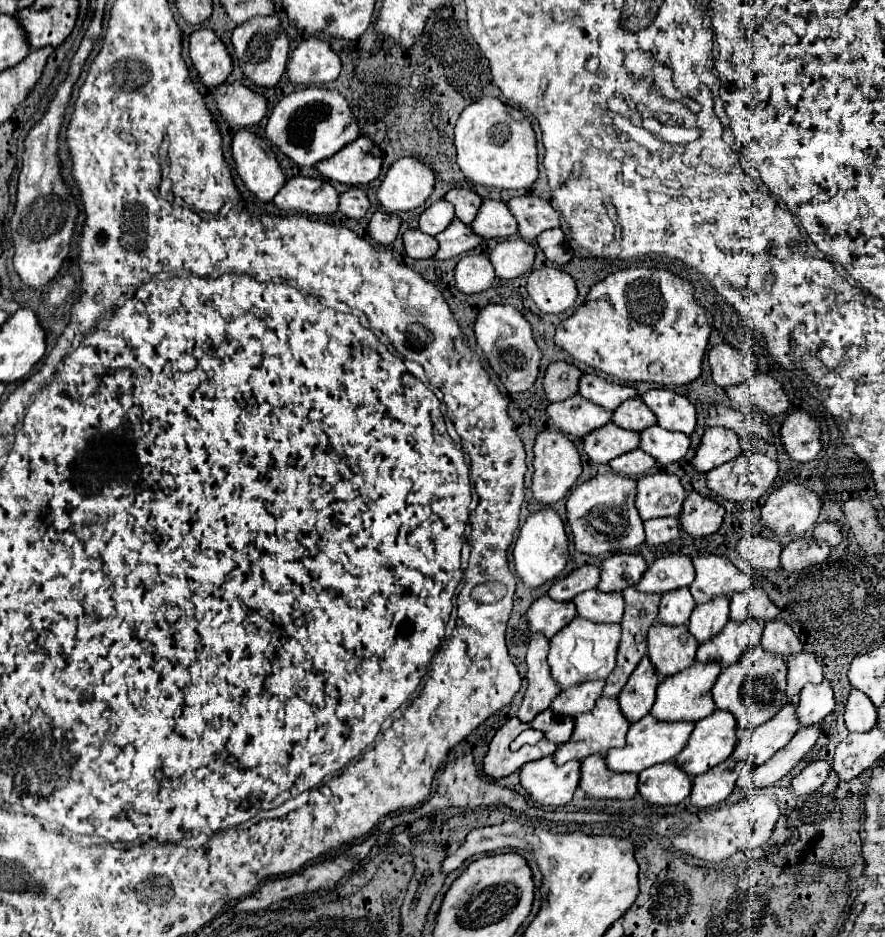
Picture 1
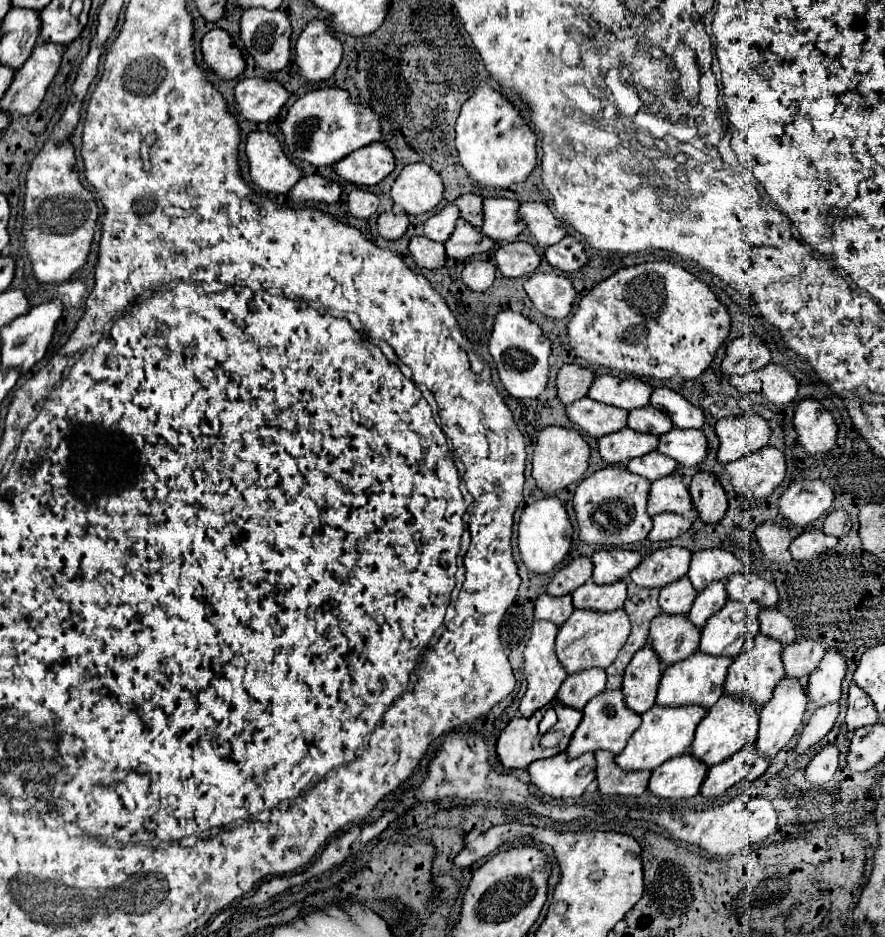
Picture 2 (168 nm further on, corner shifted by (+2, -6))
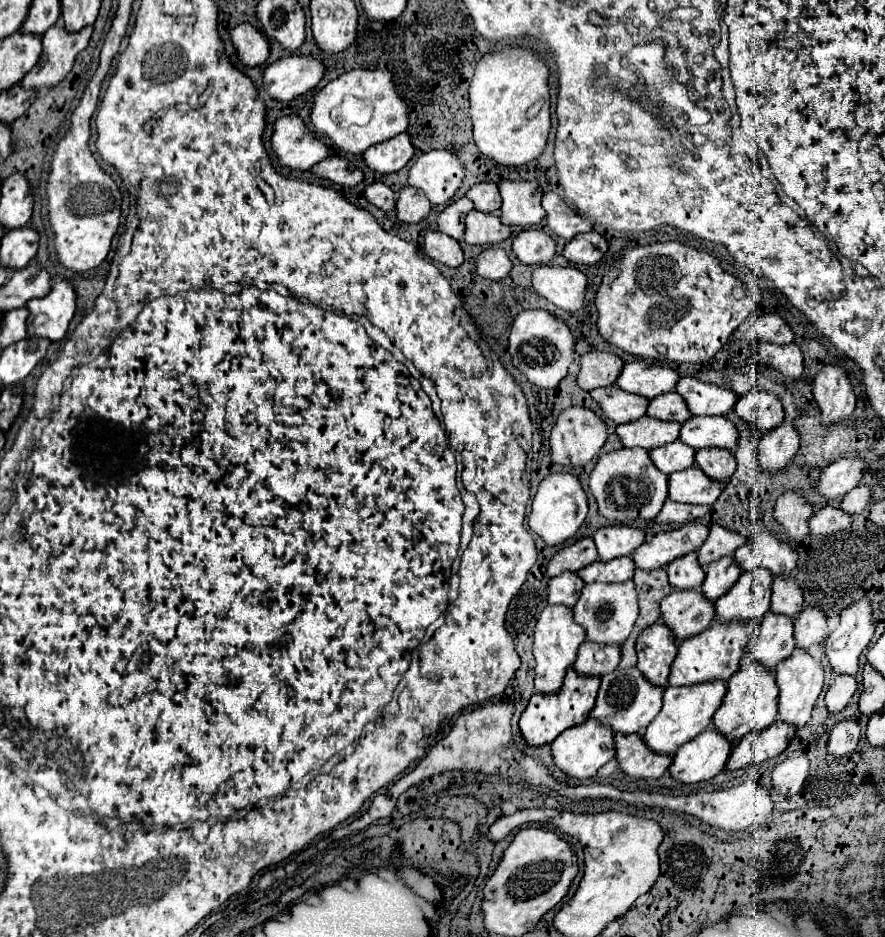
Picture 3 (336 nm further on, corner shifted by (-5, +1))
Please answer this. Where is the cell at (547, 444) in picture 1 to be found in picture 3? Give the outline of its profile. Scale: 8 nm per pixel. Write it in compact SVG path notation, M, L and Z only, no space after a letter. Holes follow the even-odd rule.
M571 406L559 414L557 424L551 432L553 462L561 466L583 466L599 454L605 440L607 440L607 424L591 408Z

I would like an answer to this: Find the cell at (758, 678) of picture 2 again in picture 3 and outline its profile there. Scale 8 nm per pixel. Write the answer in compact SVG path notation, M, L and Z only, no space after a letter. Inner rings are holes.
M769 610L763 616L759 634L749 642L749 650L765 668L775 670L775 666L795 650L793 618L779 616L777 612Z

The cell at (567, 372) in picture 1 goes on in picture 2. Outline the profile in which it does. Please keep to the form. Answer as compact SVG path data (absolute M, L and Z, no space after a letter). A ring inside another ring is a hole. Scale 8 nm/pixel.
M562 365L556 375L556 393L558 399L568 405L572 401L578 401L586 397L588 387L592 385L594 373L588 367L578 365Z

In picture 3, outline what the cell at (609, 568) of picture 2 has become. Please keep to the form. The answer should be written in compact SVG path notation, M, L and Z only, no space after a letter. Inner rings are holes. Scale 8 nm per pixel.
M613 524L599 528L593 534L593 540L599 550L599 558L603 562L613 560L617 556L629 556L639 548L645 540L645 532L641 528L633 528L627 524Z

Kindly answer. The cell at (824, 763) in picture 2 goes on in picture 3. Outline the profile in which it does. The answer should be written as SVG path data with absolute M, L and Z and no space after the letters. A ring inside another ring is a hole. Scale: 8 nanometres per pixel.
M847 718L841 720L833 726L831 736L829 736L829 744L827 750L835 756L843 756L849 754L857 748L857 742L861 738L861 726L857 722L857 718Z

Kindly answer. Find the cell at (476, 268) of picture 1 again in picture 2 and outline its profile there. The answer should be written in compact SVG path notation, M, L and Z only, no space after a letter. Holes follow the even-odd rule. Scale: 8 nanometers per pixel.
M470 261L462 271L462 281L472 291L486 291L494 283L496 267L488 261Z

